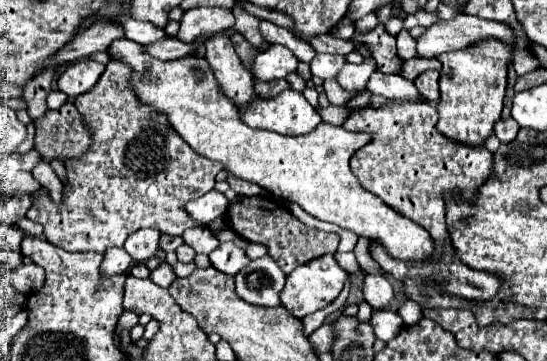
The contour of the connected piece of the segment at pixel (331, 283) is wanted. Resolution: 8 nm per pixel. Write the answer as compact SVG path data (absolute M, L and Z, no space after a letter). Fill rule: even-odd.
M324 254L312 262L298 266L298 270L294 270L294 274L286 276L286 286L280 294L280 300L286 306L286 310L290 310L296 318L304 318L312 312L328 306L330 302L334 302L344 288L346 278L348 278L348 272L336 262L334 254Z

